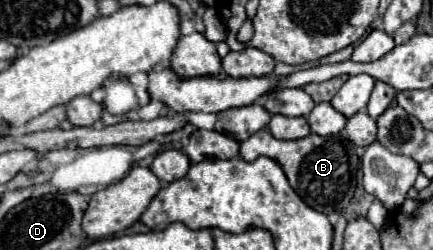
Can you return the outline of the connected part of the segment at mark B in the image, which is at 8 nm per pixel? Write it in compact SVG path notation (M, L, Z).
M267 129L253 133L247 141L241 143L241 159L245 161L255 161L257 157L271 157L281 165L285 171L289 185L293 191L313 209L331 215L343 211L355 191L355 173L359 169L359 157L355 153L355 145L347 141L345 135L327 135L319 137L315 133L295 139L295 141L281 141L275 139Z

